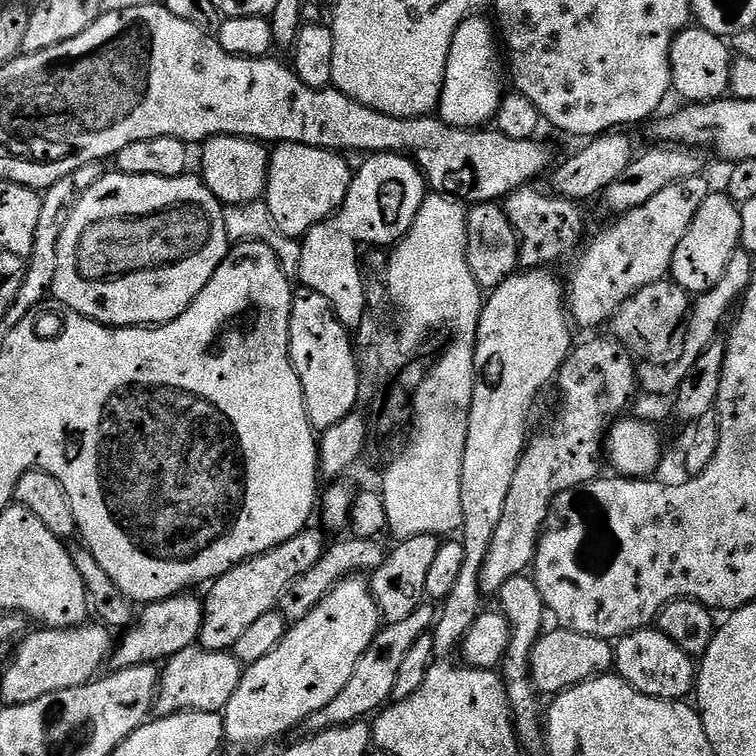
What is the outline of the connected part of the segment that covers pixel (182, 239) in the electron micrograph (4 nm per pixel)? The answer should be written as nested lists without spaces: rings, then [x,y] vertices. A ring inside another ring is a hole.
[[[112,170],[101,180],[96,180],[94,186],[81,192],[66,226],[62,230],[62,238],[58,238],[58,270],[54,270],[54,282],[50,292],[60,304],[68,307],[69,313],[85,316],[99,324],[107,324],[109,328],[138,328],[141,326],[159,326],[177,320],[184,311],[192,305],[194,298],[202,294],[206,282],[214,278],[214,270],[228,256],[230,241],[226,232],[226,222],[223,221],[225,205],[208,189],[204,181],[196,174],[182,176],[131,176],[119,170]]]

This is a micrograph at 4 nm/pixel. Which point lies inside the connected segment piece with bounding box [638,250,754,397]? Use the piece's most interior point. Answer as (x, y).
(707, 312)

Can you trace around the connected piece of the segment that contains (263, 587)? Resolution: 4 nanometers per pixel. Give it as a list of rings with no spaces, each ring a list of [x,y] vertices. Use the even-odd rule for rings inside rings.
[[[309,527],[294,538],[282,542],[277,548],[271,548],[269,552],[243,560],[226,574],[211,581],[207,589],[208,596],[203,597],[204,617],[198,641],[199,647],[211,652],[229,651],[251,624],[258,622],[262,614],[273,611],[279,605],[280,595],[284,593],[286,586],[290,586],[294,578],[306,574],[306,570],[310,570],[314,562],[322,558],[326,547],[326,536],[319,527],[316,527],[317,529],[315,527]]]

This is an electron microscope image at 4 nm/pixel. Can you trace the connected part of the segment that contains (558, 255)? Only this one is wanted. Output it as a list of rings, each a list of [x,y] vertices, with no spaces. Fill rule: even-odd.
[[[525,186],[513,192],[503,201],[502,207],[508,213],[508,220],[516,237],[520,239],[519,267],[527,270],[541,266],[556,266],[563,256],[568,256],[580,244],[584,232],[584,212],[575,200],[567,200],[555,194],[547,194],[540,186]]]

